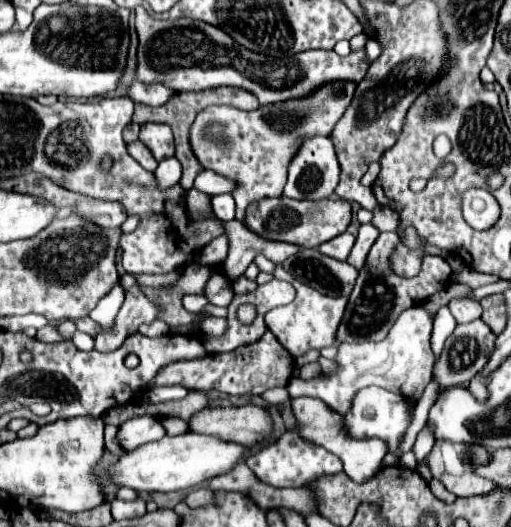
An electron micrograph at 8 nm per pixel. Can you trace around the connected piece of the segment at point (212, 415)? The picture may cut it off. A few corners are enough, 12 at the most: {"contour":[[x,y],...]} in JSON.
{"contour":[[252,404],[206,408],[188,430],[254,446],[272,416]]}

